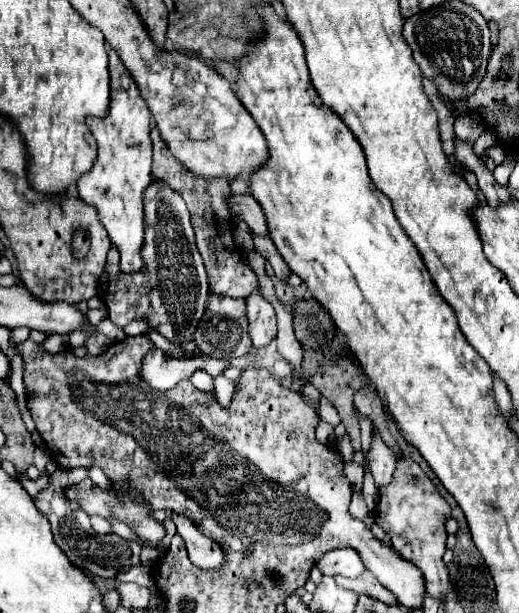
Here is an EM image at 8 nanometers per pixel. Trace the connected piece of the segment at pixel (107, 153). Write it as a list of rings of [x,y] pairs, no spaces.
[[[108,51],[110,63],[110,109],[106,117],[87,117],[94,139],[98,141],[98,157],[90,173],[76,181],[78,195],[98,209],[100,221],[106,227],[110,241],[120,251],[120,269],[126,273],[140,271],[144,261],[140,257],[144,241],[144,211],[142,193],[150,185],[152,175],[152,141],[150,141],[150,111],[140,91],[122,65],[116,51]]]

